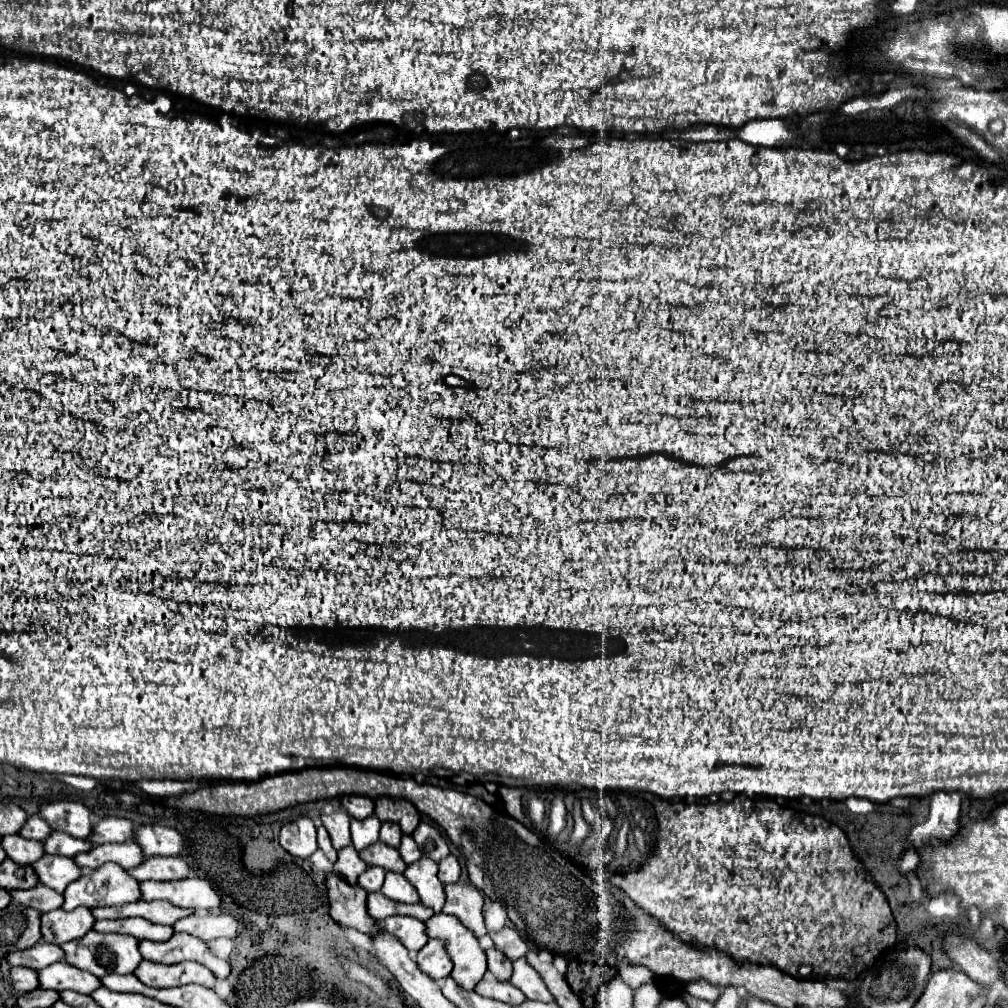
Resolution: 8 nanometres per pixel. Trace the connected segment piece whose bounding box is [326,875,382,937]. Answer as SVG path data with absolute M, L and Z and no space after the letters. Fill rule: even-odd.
M328 875L328 899L330 915L336 923L358 929L370 937L382 933L378 921L374 921L366 911L366 891L360 885L348 885L336 875Z

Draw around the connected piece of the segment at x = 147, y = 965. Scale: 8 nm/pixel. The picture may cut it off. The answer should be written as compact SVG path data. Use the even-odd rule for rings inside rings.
M142 961L134 971L138 979L142 979L148 987L180 987L188 983L198 983L204 987L214 987L216 977L200 963L176 963L176 965L160 965L152 961Z

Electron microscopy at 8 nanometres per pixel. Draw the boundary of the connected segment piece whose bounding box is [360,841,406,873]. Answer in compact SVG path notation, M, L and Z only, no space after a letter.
M374 843L370 847L366 847L360 857L368 863L368 865L378 865L378 867L384 867L386 871L396 871L396 873L404 873L406 869L406 863L402 861L398 849L394 847L388 847L386 843Z

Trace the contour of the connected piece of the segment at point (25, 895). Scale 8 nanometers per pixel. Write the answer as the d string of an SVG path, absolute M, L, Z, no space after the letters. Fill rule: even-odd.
M38 883L36 887L26 889L26 891L12 891L12 899L24 907L36 907L42 913L60 909L64 903L64 897L60 893L52 891L50 887L44 887L42 883Z

